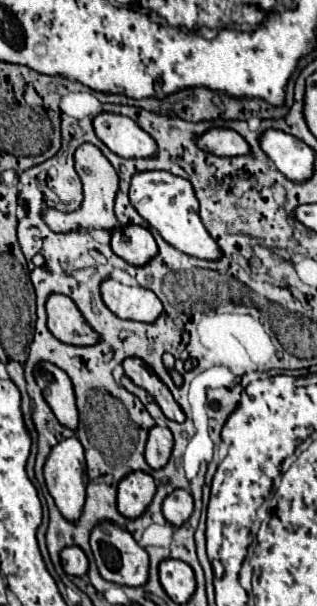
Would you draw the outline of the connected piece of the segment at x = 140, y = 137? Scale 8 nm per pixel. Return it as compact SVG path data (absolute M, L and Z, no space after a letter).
M99 113L93 119L95 135L121 157L153 157L157 145L133 119L117 113Z

